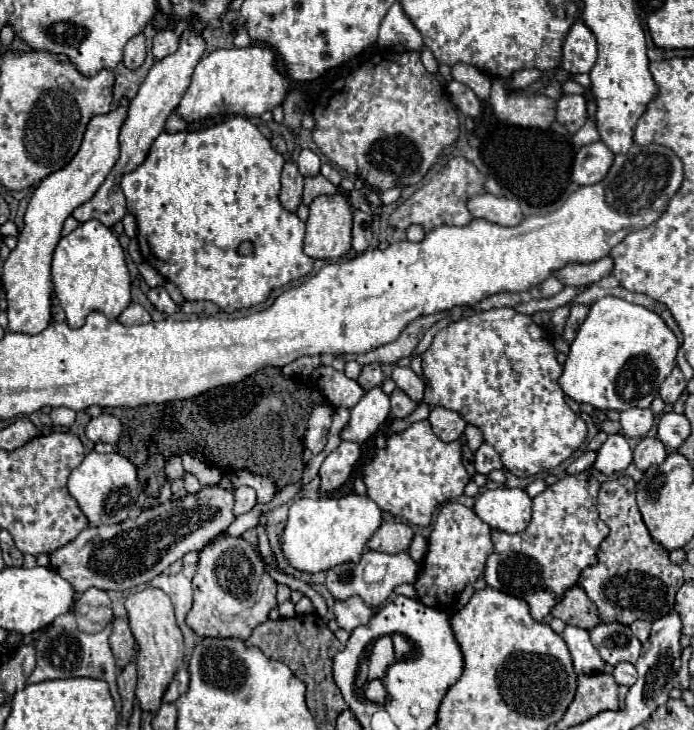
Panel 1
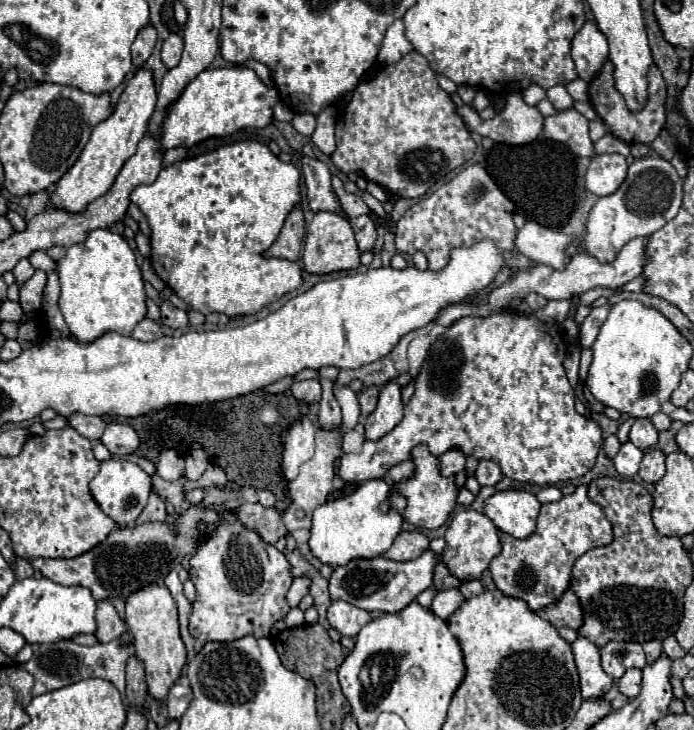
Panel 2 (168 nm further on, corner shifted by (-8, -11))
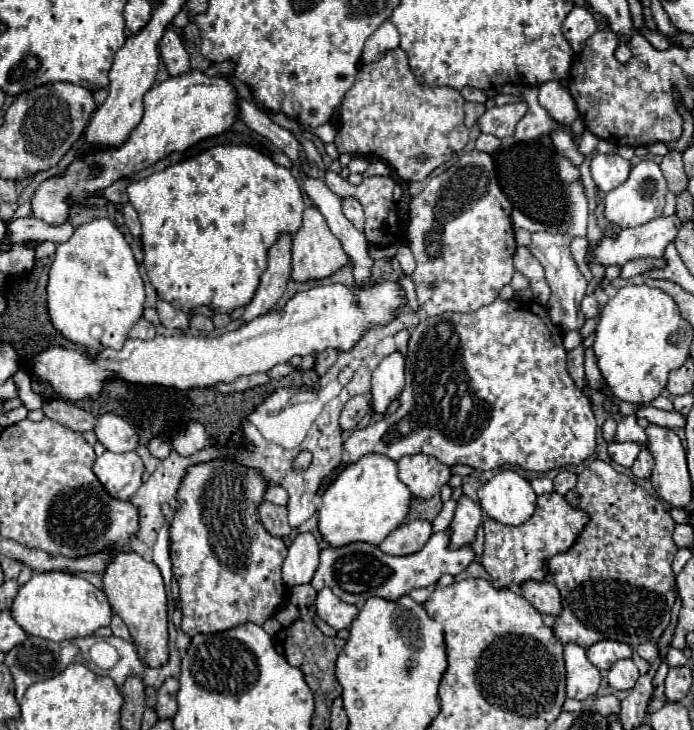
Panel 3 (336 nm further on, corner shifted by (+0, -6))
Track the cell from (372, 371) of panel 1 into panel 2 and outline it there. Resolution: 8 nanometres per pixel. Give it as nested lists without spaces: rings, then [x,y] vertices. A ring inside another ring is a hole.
[[[371,386],[371,388],[367,388],[367,390],[363,390],[359,394],[359,408],[361,408],[361,416],[363,418],[367,418],[375,410],[377,396],[379,396],[379,388],[377,386]]]

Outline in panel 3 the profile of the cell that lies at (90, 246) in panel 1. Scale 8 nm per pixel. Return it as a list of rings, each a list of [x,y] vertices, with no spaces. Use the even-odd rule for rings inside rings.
[[[93,219],[91,223],[77,227],[69,241],[57,245],[55,261],[49,269],[47,307],[51,323],[57,327],[57,331],[61,331],[63,337],[91,349],[121,349],[129,329],[143,315],[143,303],[145,289],[137,271],[137,263],[133,259],[129,243],[125,241],[123,233],[117,229],[115,223],[111,223],[109,219]]]

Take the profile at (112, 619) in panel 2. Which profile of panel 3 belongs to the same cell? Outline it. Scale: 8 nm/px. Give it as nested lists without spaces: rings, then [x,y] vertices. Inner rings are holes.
[[[113,613],[113,617],[111,617],[111,631],[113,631],[113,635],[117,635],[117,637],[121,637],[121,639],[125,639],[125,641],[131,641],[131,637],[129,637],[129,631],[127,631],[127,625],[123,623],[123,619],[119,617],[119,615],[115,615]]]

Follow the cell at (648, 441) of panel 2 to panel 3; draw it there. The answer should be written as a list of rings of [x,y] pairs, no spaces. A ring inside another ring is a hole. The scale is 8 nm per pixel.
[[[629,415],[629,417],[623,417],[619,421],[615,439],[617,441],[633,441],[637,445],[645,445],[647,443],[647,433],[645,433],[643,427],[639,427],[637,417],[635,415]]]

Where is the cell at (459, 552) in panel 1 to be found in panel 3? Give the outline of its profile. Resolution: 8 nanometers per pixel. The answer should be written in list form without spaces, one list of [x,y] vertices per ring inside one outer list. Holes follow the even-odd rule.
[[[461,497],[457,501],[457,509],[453,521],[449,525],[449,549],[461,549],[475,541],[477,529],[483,521],[483,511],[469,497]]]

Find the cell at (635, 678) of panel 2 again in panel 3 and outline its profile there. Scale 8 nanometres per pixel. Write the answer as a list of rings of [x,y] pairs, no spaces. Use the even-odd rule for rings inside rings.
[[[621,659],[609,669],[609,685],[613,689],[633,689],[637,679],[639,671],[633,659]]]

